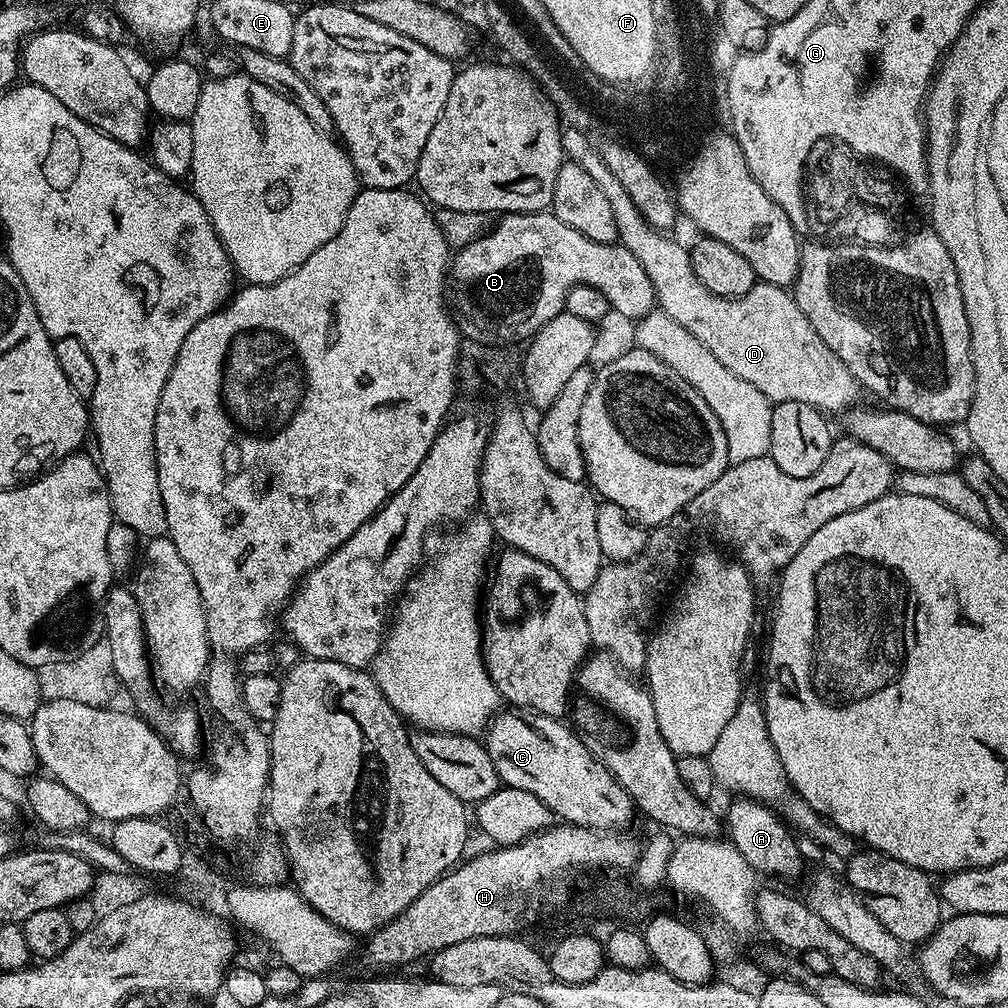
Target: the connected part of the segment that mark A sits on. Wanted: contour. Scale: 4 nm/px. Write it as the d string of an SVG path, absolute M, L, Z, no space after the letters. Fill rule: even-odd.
M736 798L733 801L728 808L728 820L726 816L726 836L738 854L742 854L742 858L746 858L746 862L750 862L752 869L761 877L794 879L806 867L806 861L799 852L793 829L779 815L776 817L769 805L762 804L759 800Z

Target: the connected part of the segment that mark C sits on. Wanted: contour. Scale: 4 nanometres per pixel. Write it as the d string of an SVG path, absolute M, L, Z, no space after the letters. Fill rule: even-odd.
M509 707L493 716L492 723L486 729L487 736L486 747L494 762L494 770L498 770L500 775L501 785L534 794L534 798L541 800L552 811L553 817L563 823L577 824L579 828L595 828L597 832L615 832L627 829L632 815L637 815L638 809L632 803L630 794L622 790L614 774L610 774L610 770L606 770L606 766L590 754L587 746L563 719L532 712L529 708Z

